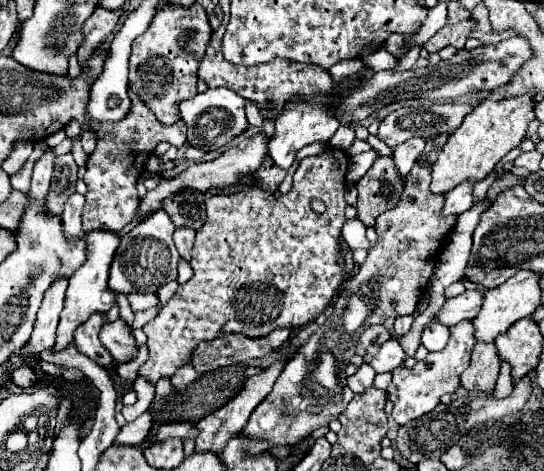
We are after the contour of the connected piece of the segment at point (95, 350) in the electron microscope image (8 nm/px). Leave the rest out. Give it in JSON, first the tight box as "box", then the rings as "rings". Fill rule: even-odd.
{"box":[75,313,113,365],"rings":[[[103,313],[91,315],[91,319],[77,327],[75,331],[75,347],[79,353],[95,361],[97,365],[111,365],[113,357],[99,343],[99,327],[103,327]]]}

